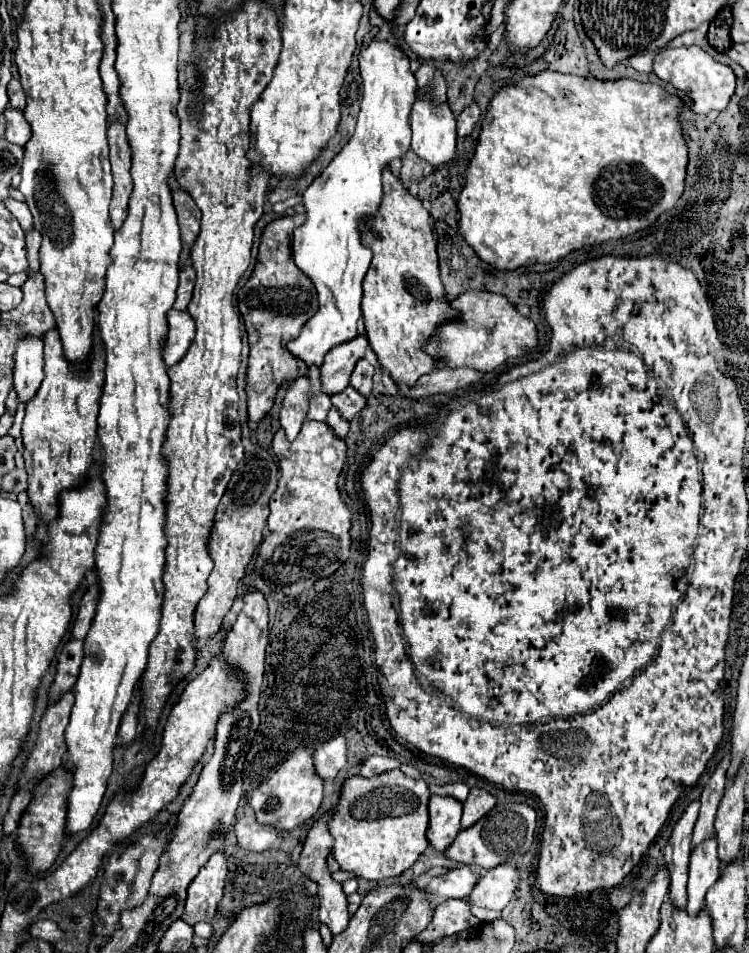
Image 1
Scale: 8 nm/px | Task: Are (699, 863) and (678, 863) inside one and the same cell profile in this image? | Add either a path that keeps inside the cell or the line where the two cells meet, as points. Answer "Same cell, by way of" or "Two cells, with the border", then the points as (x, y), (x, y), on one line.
Two cells, with the border (685, 909), (688, 904), (687, 882), (689, 879), (690, 855), (692, 854), (693, 848)

